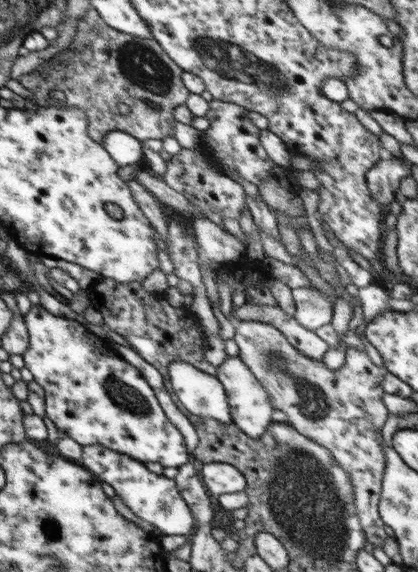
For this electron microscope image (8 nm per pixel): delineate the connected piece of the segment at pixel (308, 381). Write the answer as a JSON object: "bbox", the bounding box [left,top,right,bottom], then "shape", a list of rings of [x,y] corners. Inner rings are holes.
{"bbox":[234,321,390,547],"shape":[[[241,321],[235,323],[234,340],[239,347],[239,357],[253,373],[265,391],[267,391],[273,409],[279,409],[287,415],[287,424],[291,424],[301,435],[312,439],[333,454],[337,465],[349,474],[353,486],[354,504],[361,527],[366,533],[367,541],[374,547],[382,547],[387,539],[385,523],[381,519],[378,507],[382,492],[382,479],[386,468],[386,457],[382,446],[381,428],[390,413],[385,408],[382,395],[385,393],[381,383],[384,381],[385,370],[371,362],[365,351],[350,348],[346,350],[346,364],[331,371],[322,360],[303,355],[273,324],[265,322]]]}

